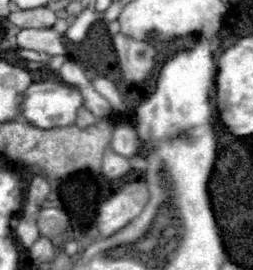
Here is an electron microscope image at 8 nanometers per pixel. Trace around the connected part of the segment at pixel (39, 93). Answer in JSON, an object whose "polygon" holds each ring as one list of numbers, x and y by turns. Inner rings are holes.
{"polygon":[[45,80,29,86,21,104,21,116,33,126,49,130,73,126,81,106,83,96,77,88]]}

